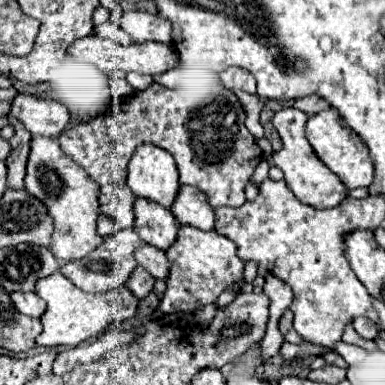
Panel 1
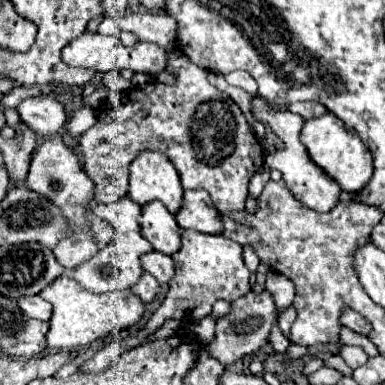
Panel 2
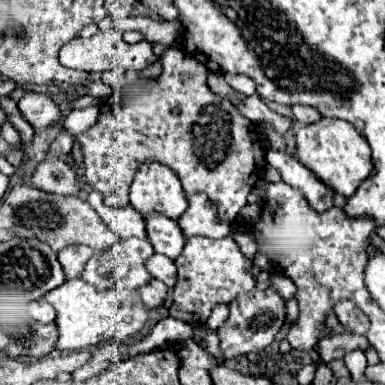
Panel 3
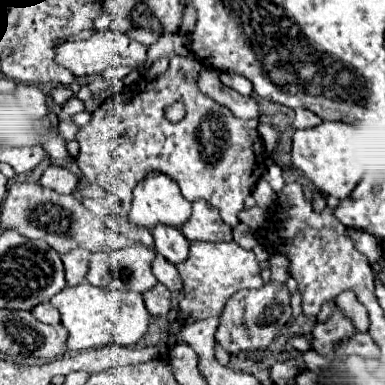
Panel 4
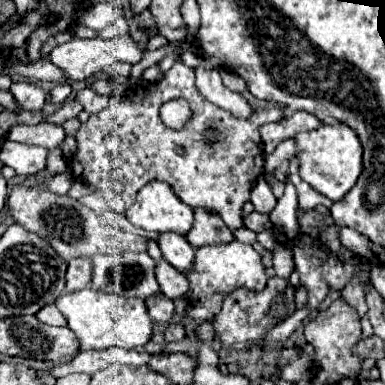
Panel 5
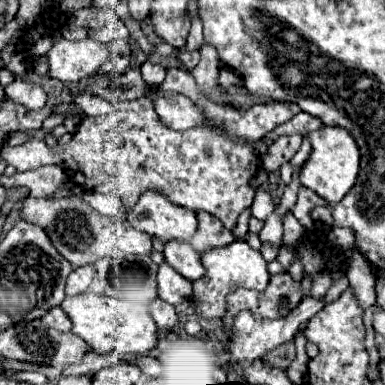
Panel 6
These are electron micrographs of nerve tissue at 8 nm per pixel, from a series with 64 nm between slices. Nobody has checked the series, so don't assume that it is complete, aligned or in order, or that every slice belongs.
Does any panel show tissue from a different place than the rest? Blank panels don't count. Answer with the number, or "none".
none

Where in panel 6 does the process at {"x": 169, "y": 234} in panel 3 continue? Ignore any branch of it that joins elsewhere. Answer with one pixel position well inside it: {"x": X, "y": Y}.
{"x": 187, "y": 262}

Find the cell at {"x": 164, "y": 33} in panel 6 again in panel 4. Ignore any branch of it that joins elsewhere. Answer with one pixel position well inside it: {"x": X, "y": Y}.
{"x": 165, "y": 0}

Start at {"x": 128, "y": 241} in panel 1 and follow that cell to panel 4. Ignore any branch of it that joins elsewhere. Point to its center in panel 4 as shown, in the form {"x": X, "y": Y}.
{"x": 131, "y": 270}

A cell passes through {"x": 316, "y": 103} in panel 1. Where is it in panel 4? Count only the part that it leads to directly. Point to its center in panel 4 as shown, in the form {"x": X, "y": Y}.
{"x": 304, "y": 119}

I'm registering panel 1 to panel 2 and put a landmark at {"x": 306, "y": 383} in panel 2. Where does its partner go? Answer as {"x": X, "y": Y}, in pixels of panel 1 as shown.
{"x": 306, "y": 383}

